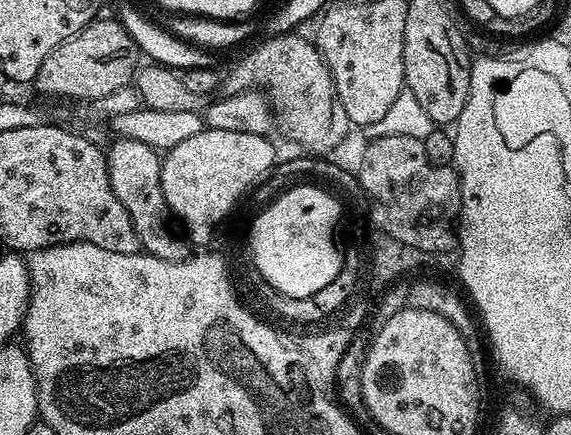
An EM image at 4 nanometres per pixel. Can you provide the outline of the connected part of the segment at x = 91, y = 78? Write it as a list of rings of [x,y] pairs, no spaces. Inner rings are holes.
[[[113,17],[101,18],[88,23],[79,34],[64,40],[64,44],[52,48],[52,52],[44,56],[44,64],[40,64],[40,72],[33,81],[40,93],[47,94],[50,98],[78,98],[79,103],[84,103],[92,98],[109,96],[111,92],[116,92],[116,88],[124,88],[135,81],[140,69],[140,51],[137,44],[132,40],[132,36],[128,36],[121,22]]]

